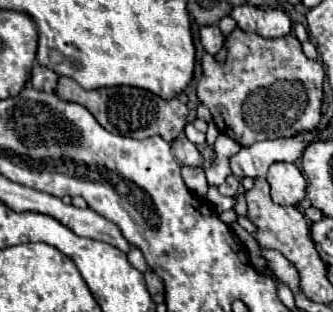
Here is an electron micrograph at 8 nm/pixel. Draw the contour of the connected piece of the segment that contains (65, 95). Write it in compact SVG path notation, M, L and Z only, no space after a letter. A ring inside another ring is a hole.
M60 77L56 95L62 101L72 101L72 103L84 105L106 131L124 135L124 137L132 137L132 139L146 139L152 135L160 135L164 141L170 143L182 133L182 129L186 125L186 117L188 117L188 107L180 99L176 99L176 97L162 99L140 87L102 87L102 89L86 91L74 79Z

